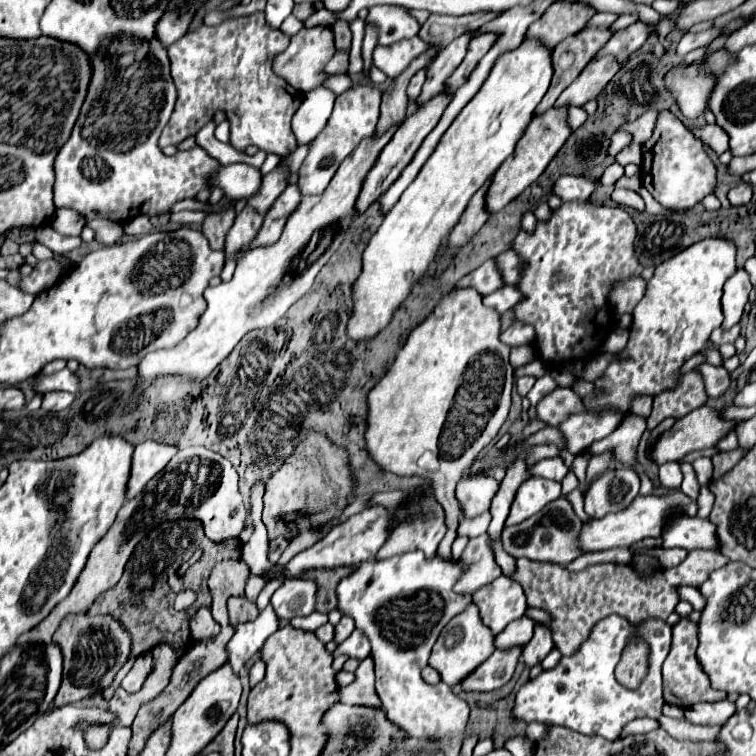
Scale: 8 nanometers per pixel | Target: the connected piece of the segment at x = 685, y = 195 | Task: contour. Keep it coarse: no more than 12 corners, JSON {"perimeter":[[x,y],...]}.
{"perimeter":[[670,109],[644,143],[640,179],[662,207],[714,193],[716,165]]}

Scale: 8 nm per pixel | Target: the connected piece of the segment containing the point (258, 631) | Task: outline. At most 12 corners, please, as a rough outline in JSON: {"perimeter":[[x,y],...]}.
{"perimeter":[[266,607],[254,621],[236,627],[228,665],[238,671],[278,629]]}

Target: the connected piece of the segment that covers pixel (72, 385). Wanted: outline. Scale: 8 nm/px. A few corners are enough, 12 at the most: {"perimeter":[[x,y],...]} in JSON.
{"perimeter":[[68,367],[36,377],[38,393],[56,389],[78,395],[80,377]]}

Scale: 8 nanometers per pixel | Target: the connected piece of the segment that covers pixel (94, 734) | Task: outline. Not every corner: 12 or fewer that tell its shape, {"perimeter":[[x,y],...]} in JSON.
{"perimeter":[[82,723],[84,741],[94,751],[108,743],[106,723]]}

